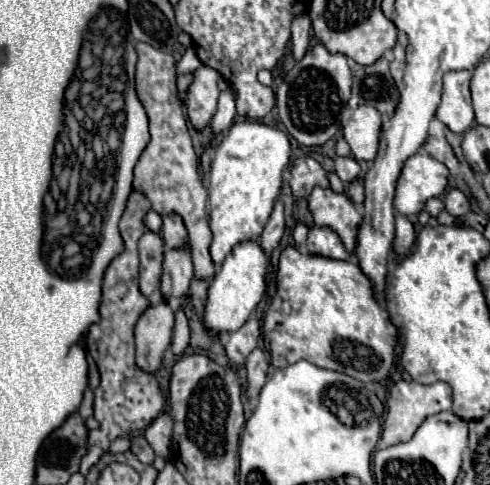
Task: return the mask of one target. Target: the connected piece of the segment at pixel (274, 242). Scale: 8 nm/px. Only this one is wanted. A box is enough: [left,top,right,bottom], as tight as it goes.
[260,201,284,257]

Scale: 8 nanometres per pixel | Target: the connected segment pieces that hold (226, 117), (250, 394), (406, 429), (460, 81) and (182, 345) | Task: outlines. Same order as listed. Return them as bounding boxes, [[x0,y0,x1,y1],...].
[[212,87,236,133],[246,349,268,399],[382,379,452,445],[436,71,474,133],[170,309,190,357]]

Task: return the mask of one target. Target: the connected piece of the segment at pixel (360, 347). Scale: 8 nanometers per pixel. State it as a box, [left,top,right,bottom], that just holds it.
[262,245,396,383]

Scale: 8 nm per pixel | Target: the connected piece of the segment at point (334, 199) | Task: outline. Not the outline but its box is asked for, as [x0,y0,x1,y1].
[308,187,362,253]

